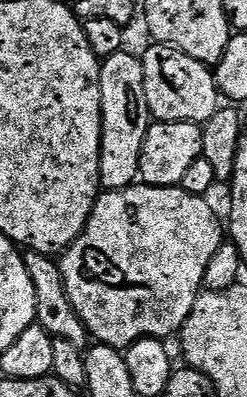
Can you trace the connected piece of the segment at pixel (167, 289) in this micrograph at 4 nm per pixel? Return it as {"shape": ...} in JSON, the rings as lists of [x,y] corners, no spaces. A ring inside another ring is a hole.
{"shape":[[[142,183],[129,185],[126,189],[112,189],[100,192],[99,202],[96,203],[94,211],[91,212],[91,219],[85,227],[85,231],[65,250],[61,257],[63,285],[67,288],[71,306],[75,308],[75,313],[83,320],[84,325],[87,326],[88,334],[96,342],[113,345],[116,349],[123,351],[143,337],[167,339],[170,338],[170,333],[178,334],[182,330],[183,324],[187,322],[189,315],[193,311],[195,301],[204,288],[209,263],[217,255],[219,248],[225,244],[224,226],[223,229],[219,226],[219,217],[211,210],[211,205],[207,200],[206,196],[188,193],[182,187],[156,187]]]}

